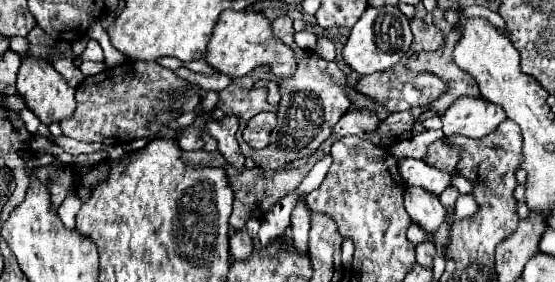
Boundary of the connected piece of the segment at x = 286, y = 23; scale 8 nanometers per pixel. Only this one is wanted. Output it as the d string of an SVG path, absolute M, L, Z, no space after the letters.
M279 16L277 20L273 20L273 34L277 40L281 40L283 44L287 42L287 46L295 52L295 60L297 60L297 70L293 76L289 78L277 78L271 68L261 66L250 72L249 76L253 78L253 86L258 80L269 78L273 82L279 84L281 90L281 102L277 104L277 116L279 116L279 124L275 126L273 134L271 134L271 144L269 146L283 146L283 142L295 142L295 158L303 158L303 156L311 156L315 154L315 150L329 138L333 126L337 124L337 120L347 112L349 108L349 100L343 92L343 84L345 84L345 76L343 72L337 68L335 62L327 62L323 58L319 58L317 54L313 54L311 50L303 50L293 42L293 20L289 16Z

